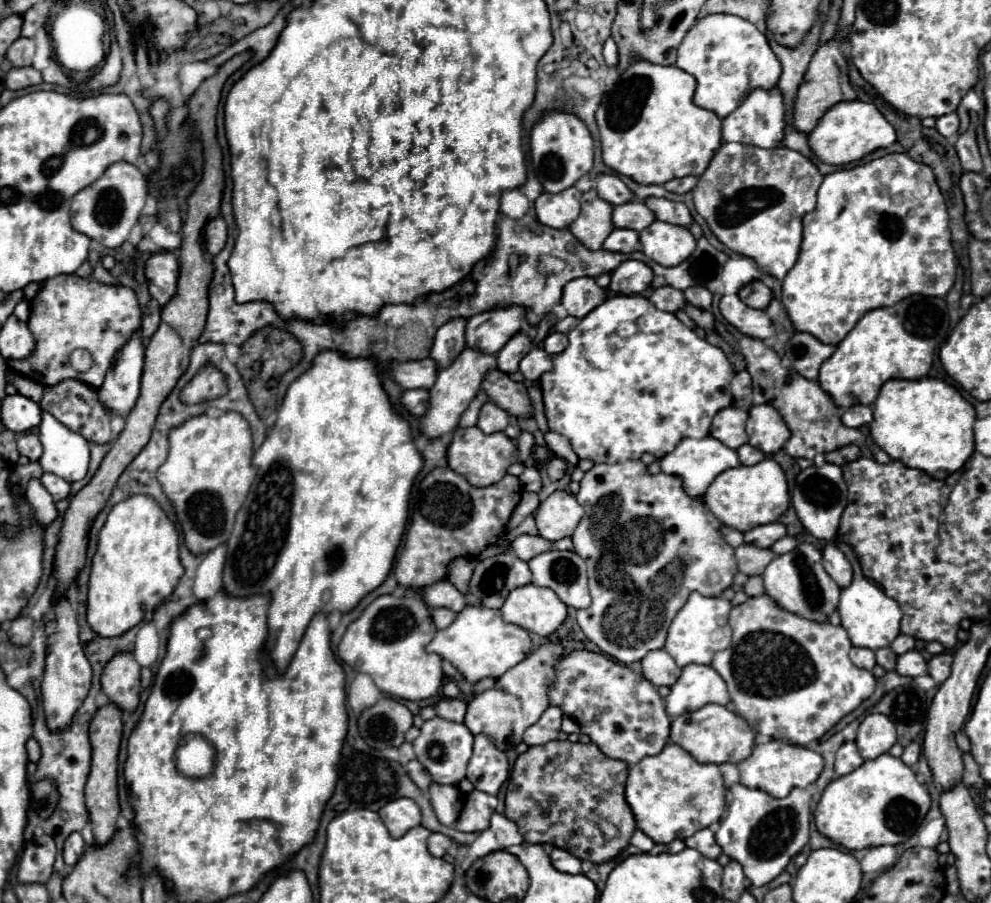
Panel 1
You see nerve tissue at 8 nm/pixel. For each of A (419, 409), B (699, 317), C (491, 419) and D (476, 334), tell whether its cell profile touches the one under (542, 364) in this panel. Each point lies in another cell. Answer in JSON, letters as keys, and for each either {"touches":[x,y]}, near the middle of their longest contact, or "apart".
{"A":"apart","B":"apart","C":"apart","D":"apart"}

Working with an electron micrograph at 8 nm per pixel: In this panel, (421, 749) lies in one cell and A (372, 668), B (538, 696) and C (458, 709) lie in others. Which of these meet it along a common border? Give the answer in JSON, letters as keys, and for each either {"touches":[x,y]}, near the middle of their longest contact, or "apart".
{"A":"apart","B":{"touches":[468,729]},"C":{"touches":[449,720]}}

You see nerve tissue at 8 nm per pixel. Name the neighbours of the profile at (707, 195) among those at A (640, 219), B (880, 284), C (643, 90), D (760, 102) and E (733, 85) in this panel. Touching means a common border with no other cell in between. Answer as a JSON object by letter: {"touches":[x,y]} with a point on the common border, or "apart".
{"A":"apart","B":{"touches":[801,228]},"C":{"touches":[710,159]},"D":{"touches":[752,144]},"E":"apart"}

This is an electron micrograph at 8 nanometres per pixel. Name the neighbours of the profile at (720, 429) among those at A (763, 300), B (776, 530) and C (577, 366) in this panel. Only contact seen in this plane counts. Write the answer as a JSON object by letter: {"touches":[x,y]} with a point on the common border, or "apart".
{"A":"apart","B":"apart","C":{"touches":[716,413]}}

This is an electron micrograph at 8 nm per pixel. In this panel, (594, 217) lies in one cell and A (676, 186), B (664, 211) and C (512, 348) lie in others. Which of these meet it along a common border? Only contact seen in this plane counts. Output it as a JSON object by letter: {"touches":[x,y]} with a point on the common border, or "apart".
{"A":"apart","B":"apart","C":"apart"}

